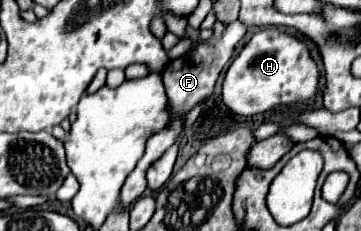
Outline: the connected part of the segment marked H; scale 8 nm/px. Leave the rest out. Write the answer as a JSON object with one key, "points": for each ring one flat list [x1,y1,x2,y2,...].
{"points":[[265,28,243,46,229,66,223,80,223,102,239,116,255,116,275,106,311,100,317,94,317,80,319,70,309,56,305,42,295,40,277,28]]}

